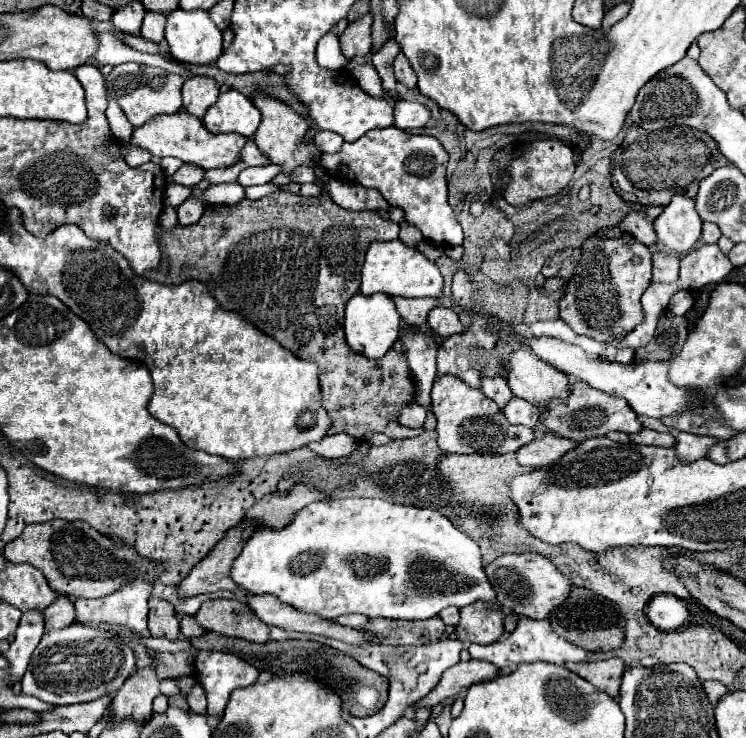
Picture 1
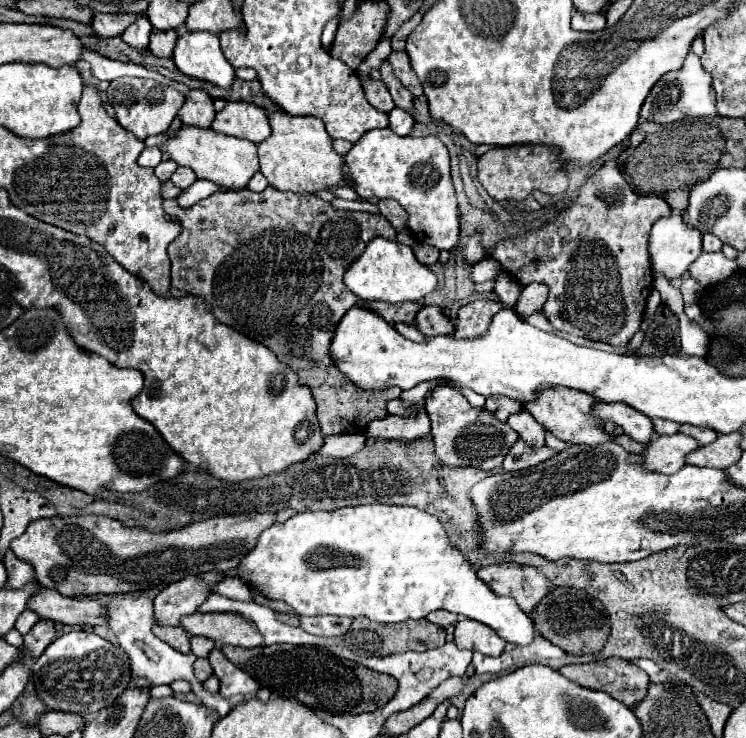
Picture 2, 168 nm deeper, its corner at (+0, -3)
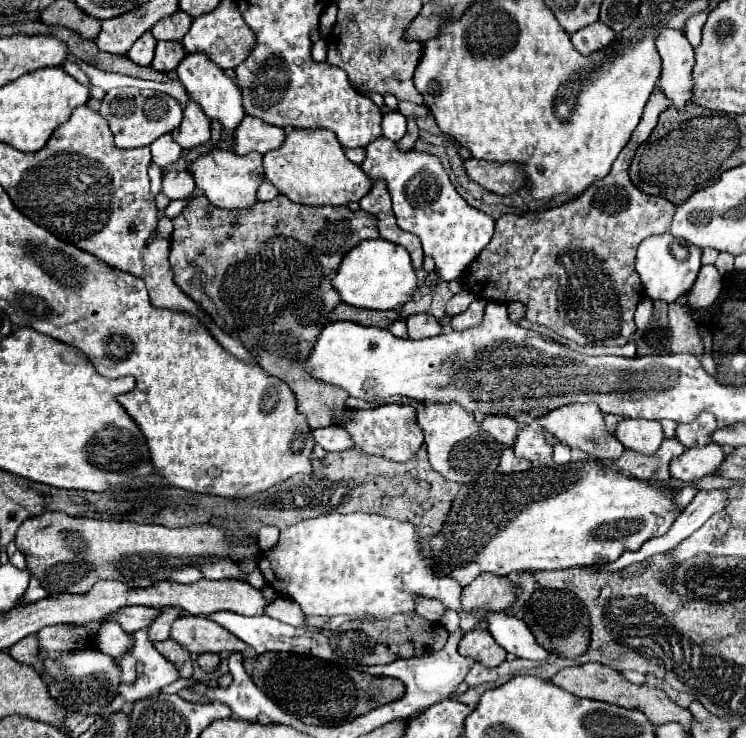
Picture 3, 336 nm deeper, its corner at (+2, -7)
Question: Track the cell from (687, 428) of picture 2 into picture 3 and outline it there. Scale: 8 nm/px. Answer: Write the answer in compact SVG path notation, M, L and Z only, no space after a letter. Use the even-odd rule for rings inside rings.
M700 412L700 416L694 422L688 424L678 424L676 428L676 438L686 446L704 446L710 442L712 432L718 428L716 418L710 412Z

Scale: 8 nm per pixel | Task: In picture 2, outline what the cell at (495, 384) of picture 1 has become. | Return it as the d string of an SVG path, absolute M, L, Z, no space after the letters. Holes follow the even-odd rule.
M488 396L486 398L486 410L492 410L498 420L506 422L506 418L510 414L522 410L522 404L512 400L512 398L506 398L506 396Z

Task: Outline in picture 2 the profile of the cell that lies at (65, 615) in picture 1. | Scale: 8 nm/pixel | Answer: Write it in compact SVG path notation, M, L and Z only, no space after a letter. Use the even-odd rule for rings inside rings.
M40 620L24 636L24 648L32 654L32 658L38 658L54 638L56 638L56 624L52 620Z

